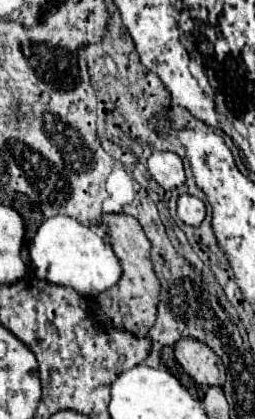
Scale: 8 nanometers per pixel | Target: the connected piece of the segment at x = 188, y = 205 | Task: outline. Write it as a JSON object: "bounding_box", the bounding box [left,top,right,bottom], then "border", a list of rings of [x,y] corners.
{"bounding_box":[177,193,207,227],"border":[[[185,193],[177,201],[177,215],[183,223],[199,227],[207,215],[207,209],[205,209],[205,203],[201,199]]]}

